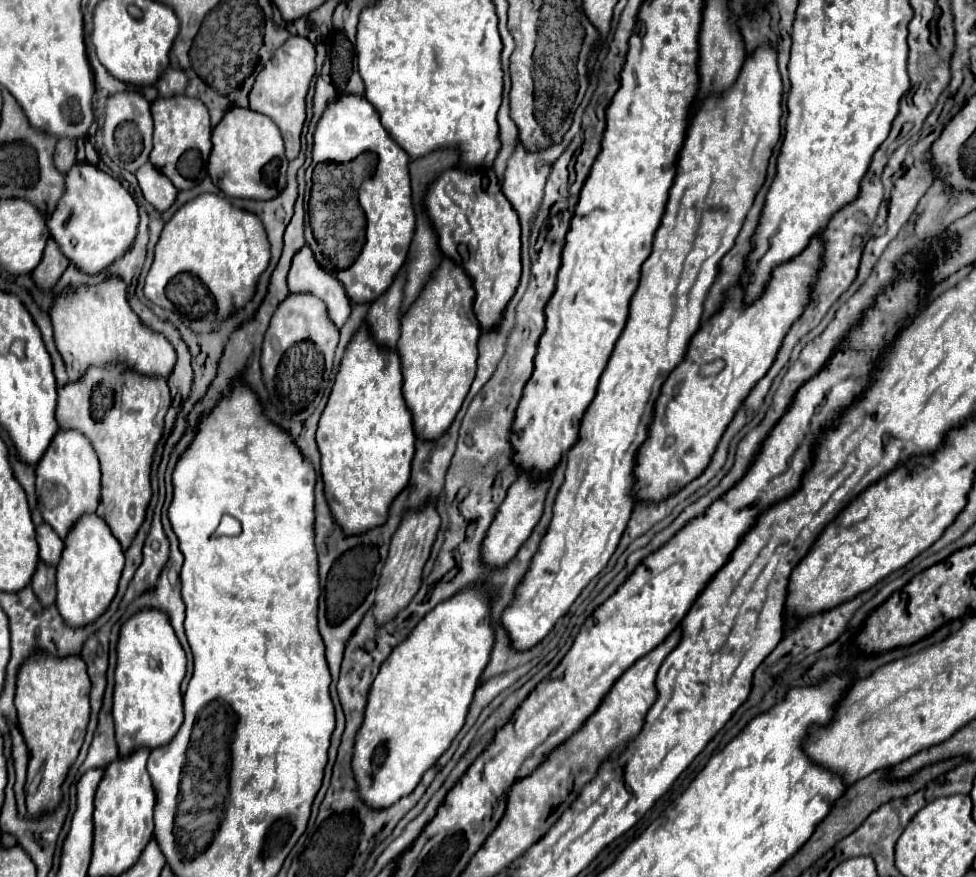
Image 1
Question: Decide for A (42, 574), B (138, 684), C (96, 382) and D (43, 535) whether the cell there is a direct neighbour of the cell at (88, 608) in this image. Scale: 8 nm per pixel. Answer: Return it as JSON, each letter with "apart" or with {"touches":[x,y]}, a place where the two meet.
{"A":{"touches":[55,586]},"B":"apart","C":{"touches":[110,531]},"D":{"touches":[61,553]}}

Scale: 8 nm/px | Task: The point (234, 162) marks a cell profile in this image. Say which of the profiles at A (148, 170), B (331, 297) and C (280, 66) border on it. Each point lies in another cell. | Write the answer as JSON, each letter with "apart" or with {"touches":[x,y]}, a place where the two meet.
{"A":"apart","B":"apart","C":{"touches":[275,124]}}

